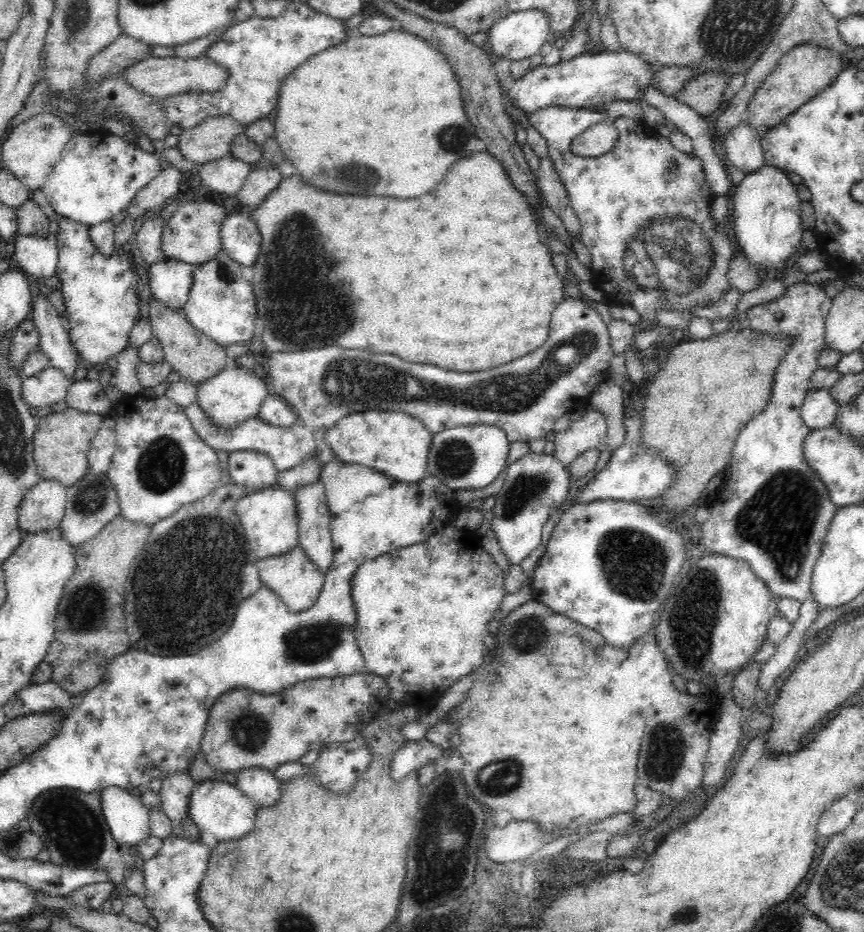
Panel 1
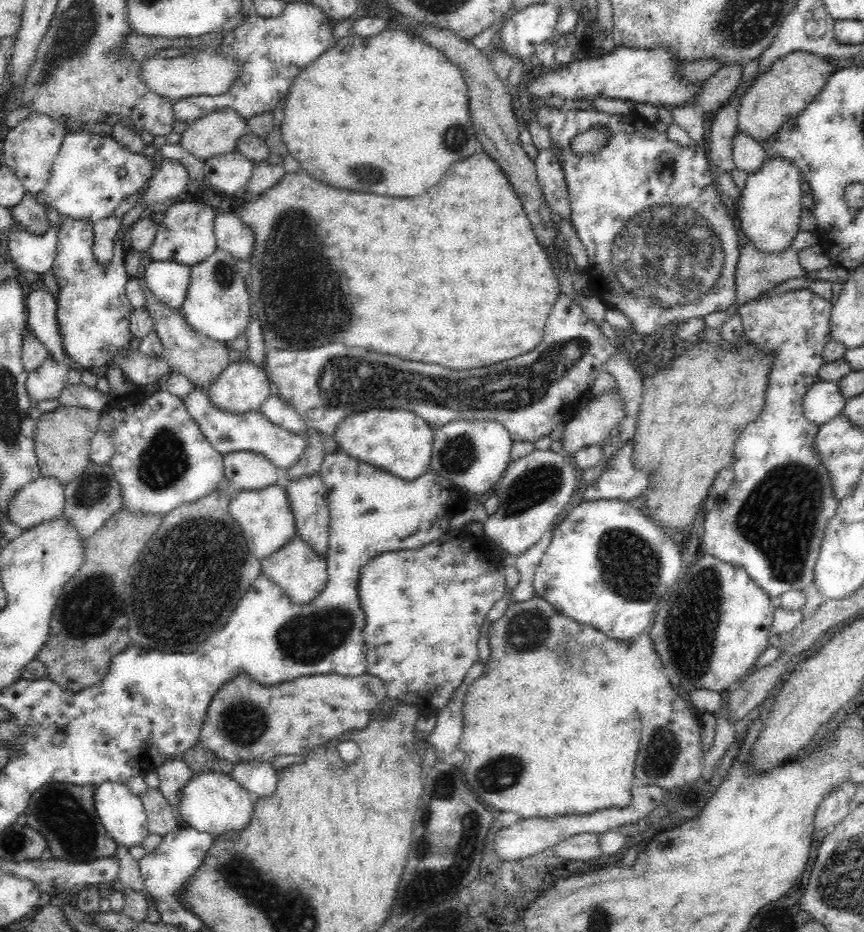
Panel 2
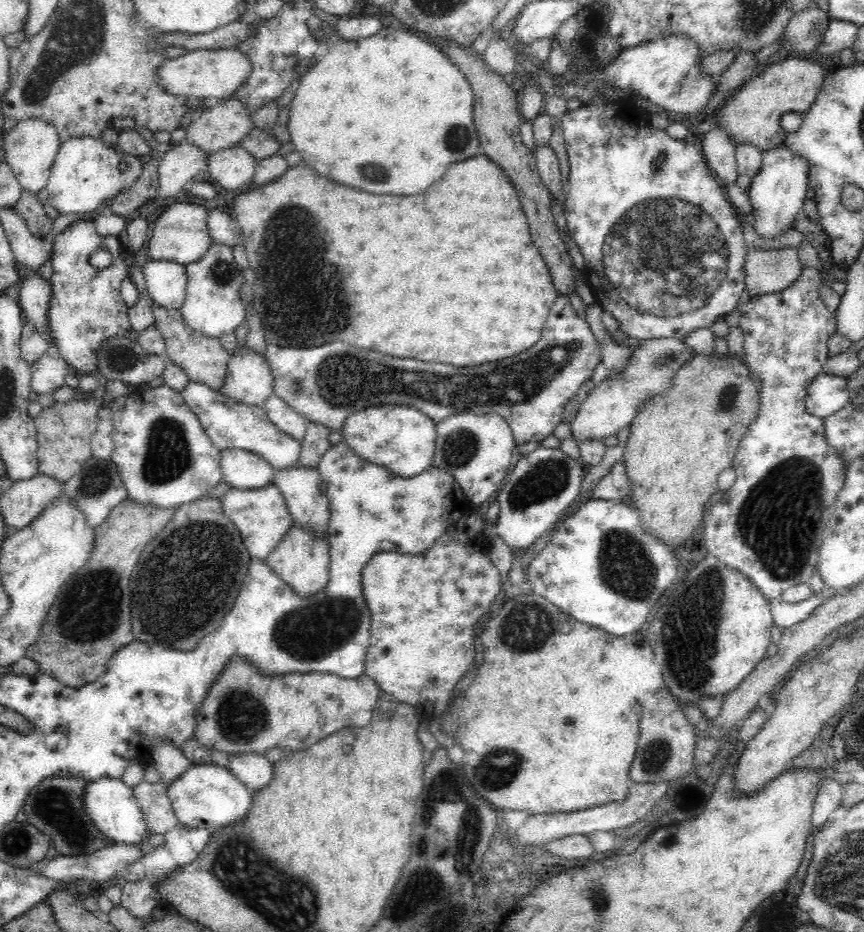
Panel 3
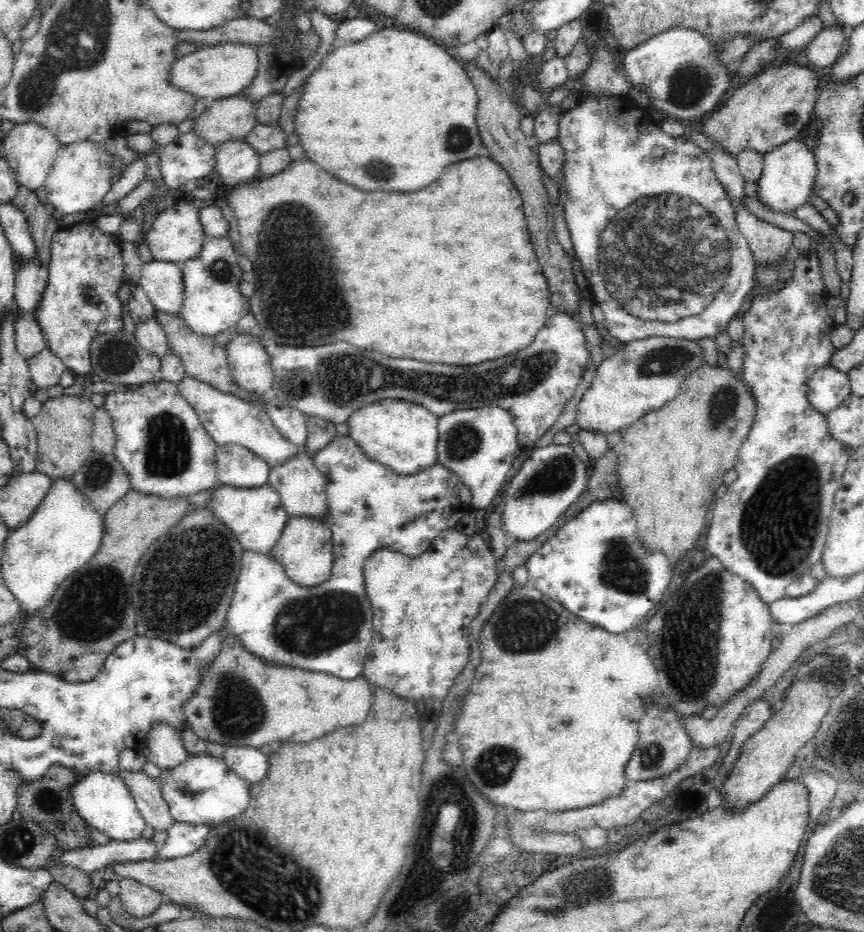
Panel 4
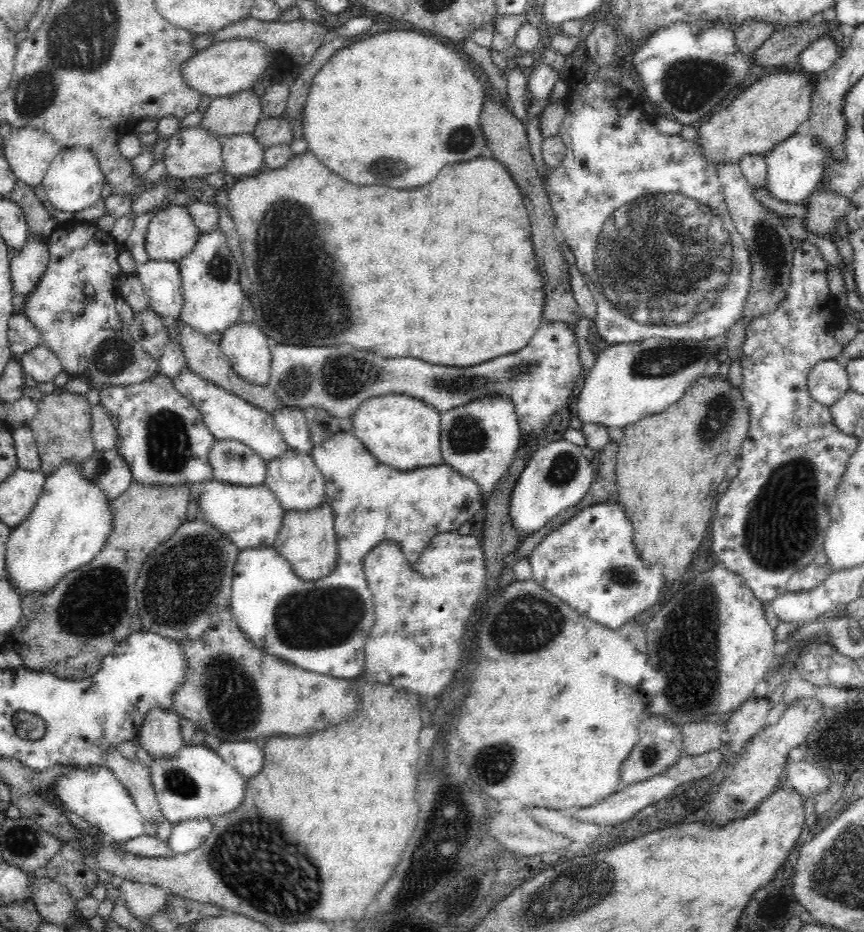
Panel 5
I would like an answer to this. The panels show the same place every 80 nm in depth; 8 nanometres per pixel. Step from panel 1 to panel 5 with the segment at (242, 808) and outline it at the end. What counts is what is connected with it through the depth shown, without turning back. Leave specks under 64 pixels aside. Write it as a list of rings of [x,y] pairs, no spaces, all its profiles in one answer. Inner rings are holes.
[[[183,745],[177,755],[154,760],[150,769],[152,784],[168,822],[214,820],[234,812],[244,802],[246,779],[208,747]]]

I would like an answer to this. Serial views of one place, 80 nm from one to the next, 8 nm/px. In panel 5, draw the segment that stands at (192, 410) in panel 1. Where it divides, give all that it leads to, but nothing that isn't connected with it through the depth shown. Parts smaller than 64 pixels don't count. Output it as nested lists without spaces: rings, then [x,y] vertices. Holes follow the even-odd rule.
[[[184,367],[182,372],[174,378],[173,384],[175,389],[200,411],[204,424],[215,441],[238,441],[254,450],[266,462],[281,457],[289,449],[281,432],[274,424],[272,415],[265,410],[252,406],[222,387],[208,383],[204,378],[194,375],[188,367]]]

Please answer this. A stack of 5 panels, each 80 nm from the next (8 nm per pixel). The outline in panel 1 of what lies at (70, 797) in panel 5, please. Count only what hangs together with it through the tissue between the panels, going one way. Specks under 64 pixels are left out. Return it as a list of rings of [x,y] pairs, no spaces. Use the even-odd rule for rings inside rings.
[[[117,786],[106,787],[100,793],[107,825],[118,842],[136,846],[151,834],[149,810],[142,802]]]

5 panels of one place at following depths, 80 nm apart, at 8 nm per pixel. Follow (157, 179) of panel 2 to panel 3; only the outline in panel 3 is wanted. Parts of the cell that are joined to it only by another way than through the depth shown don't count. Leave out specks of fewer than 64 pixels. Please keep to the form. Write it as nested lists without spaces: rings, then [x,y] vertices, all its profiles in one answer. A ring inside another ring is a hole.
[[[184,140],[174,148],[159,155],[158,187],[156,196],[170,198],[183,189],[188,189],[190,182],[203,177],[207,170],[208,153]]]

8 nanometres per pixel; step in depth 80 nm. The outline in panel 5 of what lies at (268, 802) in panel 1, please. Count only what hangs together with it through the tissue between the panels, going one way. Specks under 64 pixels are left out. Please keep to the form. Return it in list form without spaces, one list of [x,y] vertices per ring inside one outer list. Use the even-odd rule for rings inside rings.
[[[226,741],[221,743],[217,752],[246,780],[254,778],[264,766],[263,749],[254,741]]]

